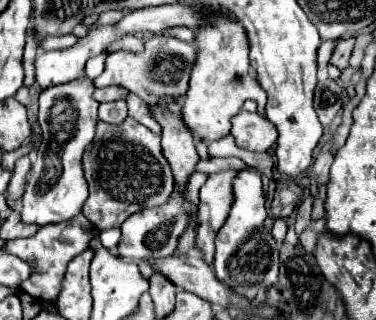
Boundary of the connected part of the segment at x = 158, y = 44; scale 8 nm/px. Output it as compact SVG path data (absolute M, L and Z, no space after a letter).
M151 37L145 41L143 53L129 53L129 51L113 51L105 59L105 71L95 79L97 87L107 85L125 85L131 93L139 95L145 103L153 105L157 97L165 93L173 93L173 97L181 97L187 91L189 73L193 67L195 49L193 45L187 45L183 41L171 39L171 37Z

